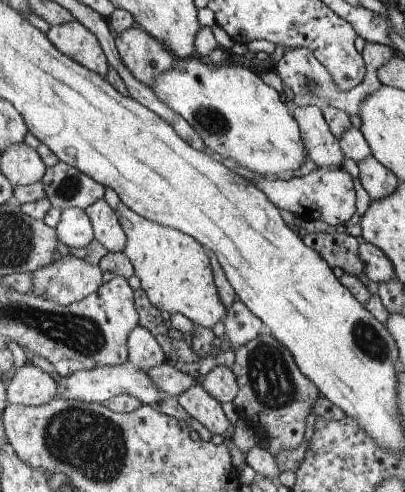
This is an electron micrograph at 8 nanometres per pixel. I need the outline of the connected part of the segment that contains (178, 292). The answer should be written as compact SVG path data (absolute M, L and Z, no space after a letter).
M113 188L107 189L105 199L119 213L128 237L124 253L135 266L135 275L140 278L143 289L154 305L170 315L181 313L196 325L206 328L214 328L224 322L229 308L220 294L208 249L198 239L181 230L139 215Z

